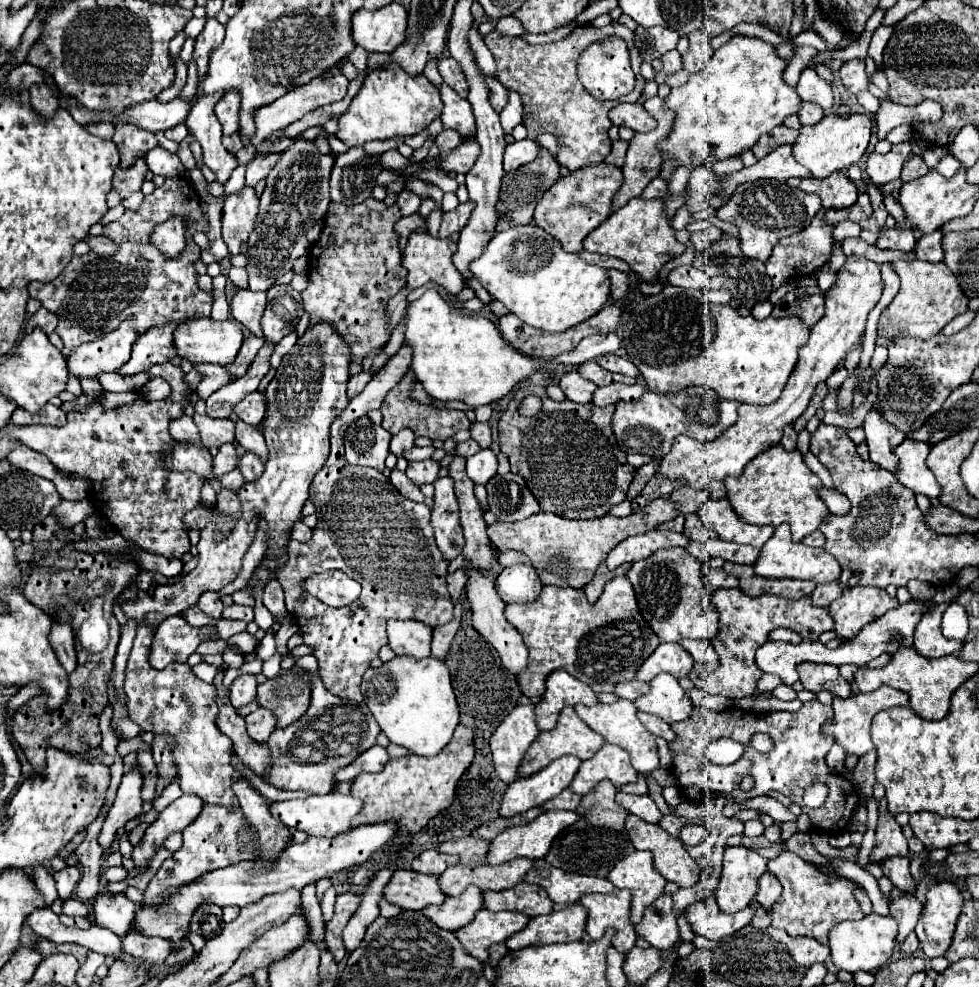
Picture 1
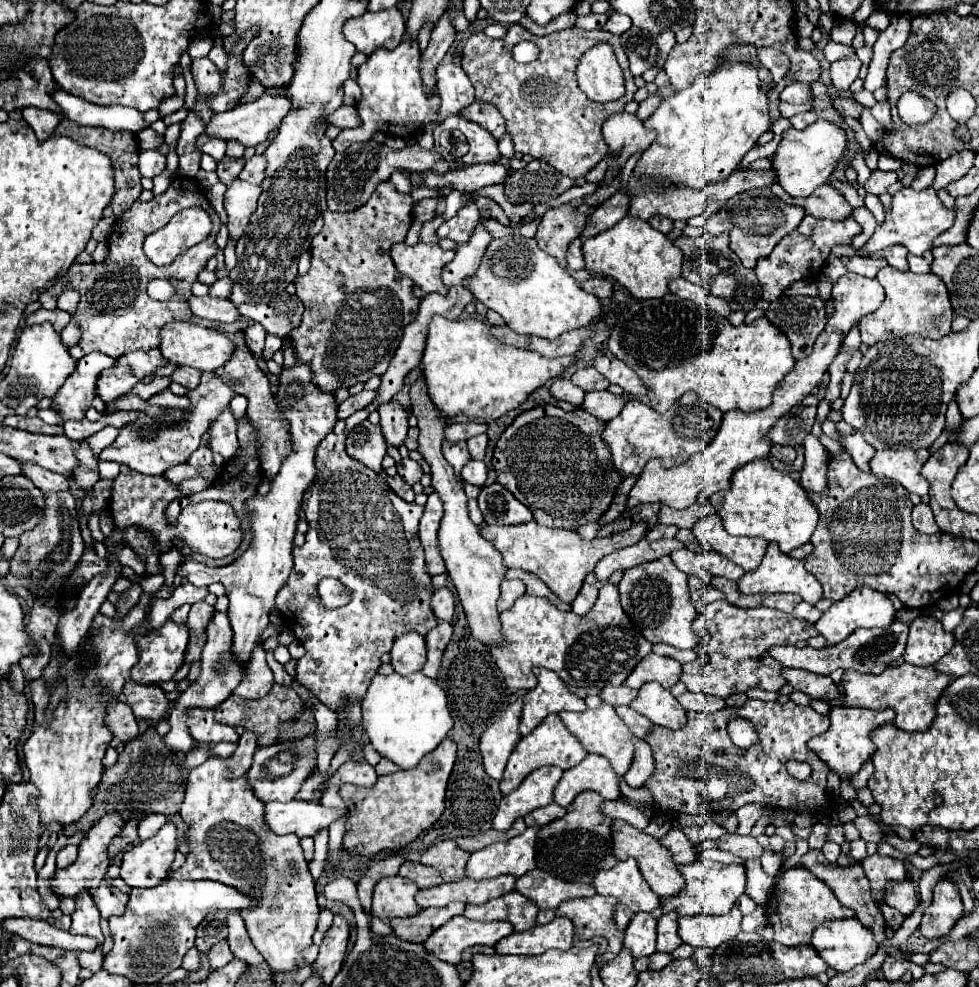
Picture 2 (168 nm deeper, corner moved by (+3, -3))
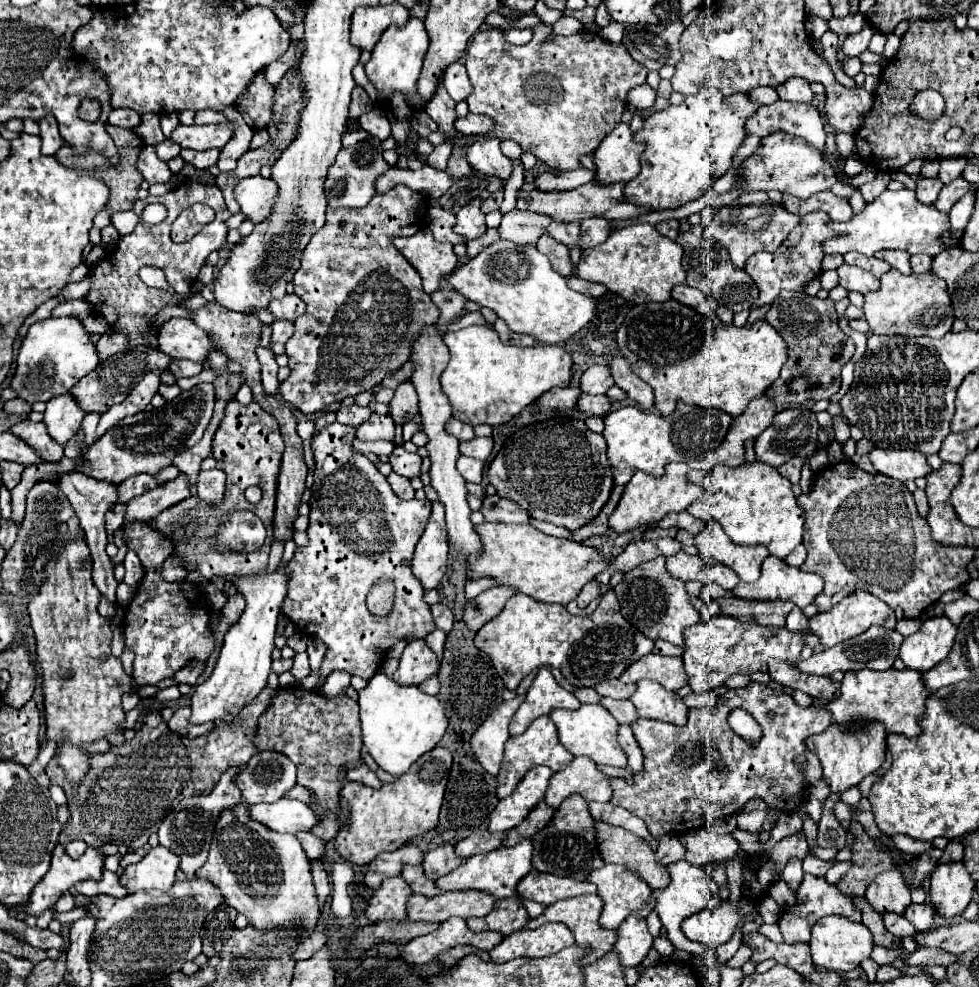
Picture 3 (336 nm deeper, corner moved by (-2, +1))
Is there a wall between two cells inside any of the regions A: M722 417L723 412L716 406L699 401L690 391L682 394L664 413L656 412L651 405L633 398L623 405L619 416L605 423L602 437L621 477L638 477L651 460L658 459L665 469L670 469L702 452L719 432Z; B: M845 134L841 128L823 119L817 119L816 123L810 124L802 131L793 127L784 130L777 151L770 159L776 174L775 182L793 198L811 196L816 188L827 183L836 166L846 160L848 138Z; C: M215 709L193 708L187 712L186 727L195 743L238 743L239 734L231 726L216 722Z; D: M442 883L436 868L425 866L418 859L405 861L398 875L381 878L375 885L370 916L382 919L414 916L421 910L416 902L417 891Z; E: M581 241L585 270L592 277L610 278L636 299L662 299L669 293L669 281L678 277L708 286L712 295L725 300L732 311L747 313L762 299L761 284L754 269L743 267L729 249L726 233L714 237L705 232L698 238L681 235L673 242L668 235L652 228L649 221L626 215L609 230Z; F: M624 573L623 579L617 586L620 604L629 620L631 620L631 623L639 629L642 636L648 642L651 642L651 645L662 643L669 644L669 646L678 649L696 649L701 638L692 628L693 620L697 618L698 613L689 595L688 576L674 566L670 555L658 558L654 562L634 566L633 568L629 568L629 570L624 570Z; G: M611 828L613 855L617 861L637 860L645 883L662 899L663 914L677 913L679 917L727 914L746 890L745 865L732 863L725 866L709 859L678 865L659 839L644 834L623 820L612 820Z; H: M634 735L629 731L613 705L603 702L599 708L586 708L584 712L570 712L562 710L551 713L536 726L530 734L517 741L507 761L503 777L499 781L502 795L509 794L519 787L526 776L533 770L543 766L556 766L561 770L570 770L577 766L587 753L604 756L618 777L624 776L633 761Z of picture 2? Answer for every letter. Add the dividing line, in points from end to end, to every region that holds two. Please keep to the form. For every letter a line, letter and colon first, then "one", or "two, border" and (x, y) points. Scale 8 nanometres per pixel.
A: one
B: one
C: one
D: two, border (398, 875), (400, 874), (405, 878), (411, 879), (420, 888)
E: two, border (674, 242), (674, 245), (683, 256), (681, 264), (682, 276)
F: one
G: two, border (678, 865), (678, 872), (682, 877), (684, 886), (678, 893), (662, 899)
H: two, border (558, 713), (558, 717), (566, 729), (587, 752)

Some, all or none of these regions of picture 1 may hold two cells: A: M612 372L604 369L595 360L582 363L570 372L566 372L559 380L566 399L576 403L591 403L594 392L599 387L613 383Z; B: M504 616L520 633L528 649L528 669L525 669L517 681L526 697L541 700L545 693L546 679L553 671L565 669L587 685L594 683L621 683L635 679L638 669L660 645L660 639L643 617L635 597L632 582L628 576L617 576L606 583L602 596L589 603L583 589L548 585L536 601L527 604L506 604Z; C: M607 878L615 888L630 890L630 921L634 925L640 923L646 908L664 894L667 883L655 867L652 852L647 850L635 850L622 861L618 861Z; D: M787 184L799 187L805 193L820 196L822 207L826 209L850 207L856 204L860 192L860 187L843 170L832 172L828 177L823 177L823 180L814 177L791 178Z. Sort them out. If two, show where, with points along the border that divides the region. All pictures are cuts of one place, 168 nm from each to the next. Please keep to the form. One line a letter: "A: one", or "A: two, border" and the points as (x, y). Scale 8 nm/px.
A: two, border (575, 368), (582, 376), (588, 378), (597, 386)
B: one
C: one
D: one

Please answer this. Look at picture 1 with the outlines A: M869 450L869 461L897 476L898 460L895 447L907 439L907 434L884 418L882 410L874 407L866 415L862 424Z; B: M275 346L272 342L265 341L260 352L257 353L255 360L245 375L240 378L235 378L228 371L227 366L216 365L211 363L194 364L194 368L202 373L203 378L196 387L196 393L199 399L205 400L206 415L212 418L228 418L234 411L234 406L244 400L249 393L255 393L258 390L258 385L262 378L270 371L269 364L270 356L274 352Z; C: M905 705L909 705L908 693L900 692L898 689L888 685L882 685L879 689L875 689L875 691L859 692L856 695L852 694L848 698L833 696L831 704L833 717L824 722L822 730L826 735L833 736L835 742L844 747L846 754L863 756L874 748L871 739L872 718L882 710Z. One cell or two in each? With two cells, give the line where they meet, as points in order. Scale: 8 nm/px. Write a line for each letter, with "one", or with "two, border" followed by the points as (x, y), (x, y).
A: one
B: two, border (235, 379), (218, 388), (205, 400)
C: one

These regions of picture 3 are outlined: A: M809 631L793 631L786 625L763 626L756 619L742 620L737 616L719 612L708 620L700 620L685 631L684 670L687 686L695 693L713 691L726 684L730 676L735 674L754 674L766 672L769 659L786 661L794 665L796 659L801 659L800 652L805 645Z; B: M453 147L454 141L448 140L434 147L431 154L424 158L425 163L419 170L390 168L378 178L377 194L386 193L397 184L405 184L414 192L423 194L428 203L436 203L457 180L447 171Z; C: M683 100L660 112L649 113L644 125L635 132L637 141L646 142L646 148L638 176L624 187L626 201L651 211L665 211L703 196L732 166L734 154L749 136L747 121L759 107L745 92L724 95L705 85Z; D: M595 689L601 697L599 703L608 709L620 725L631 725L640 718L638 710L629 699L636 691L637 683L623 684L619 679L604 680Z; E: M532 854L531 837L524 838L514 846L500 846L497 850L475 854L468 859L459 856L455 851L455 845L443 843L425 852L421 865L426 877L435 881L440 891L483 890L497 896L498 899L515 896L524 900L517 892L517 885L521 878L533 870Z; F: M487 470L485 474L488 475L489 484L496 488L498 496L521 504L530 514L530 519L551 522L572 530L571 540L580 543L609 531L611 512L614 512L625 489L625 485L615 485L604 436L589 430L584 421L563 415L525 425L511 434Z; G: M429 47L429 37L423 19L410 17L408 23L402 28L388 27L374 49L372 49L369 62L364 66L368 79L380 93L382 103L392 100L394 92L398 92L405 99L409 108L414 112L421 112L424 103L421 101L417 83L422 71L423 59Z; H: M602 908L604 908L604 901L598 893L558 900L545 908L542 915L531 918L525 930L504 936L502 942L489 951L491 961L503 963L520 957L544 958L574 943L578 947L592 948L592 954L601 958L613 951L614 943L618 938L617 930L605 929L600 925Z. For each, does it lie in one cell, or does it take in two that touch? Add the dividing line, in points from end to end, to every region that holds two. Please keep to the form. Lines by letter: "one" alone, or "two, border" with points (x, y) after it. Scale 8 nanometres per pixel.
A: one
B: two, border (424, 163), (429, 163), (433, 167), (446, 170)
C: one
D: two, border (601, 697), (615, 698), (628, 699)
E: two, border (465, 859), (453, 870), (434, 880)
F: two, border (615, 485), (598, 513), (589, 522), (573, 531)
G: one
H: two, border (526, 929), (534, 928), (546, 922), (561, 921), (569, 927), (575, 942)

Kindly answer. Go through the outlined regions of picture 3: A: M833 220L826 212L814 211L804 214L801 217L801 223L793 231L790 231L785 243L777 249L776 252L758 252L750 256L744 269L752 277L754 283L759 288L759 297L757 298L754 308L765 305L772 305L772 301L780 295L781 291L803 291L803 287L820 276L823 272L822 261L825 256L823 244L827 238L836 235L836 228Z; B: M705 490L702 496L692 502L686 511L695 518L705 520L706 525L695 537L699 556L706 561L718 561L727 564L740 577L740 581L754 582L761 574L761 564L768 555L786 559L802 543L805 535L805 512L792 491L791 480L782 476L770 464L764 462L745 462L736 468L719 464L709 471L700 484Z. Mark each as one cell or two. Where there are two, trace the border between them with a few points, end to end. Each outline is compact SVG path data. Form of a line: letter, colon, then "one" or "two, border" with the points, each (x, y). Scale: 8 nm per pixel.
A: one
B: two, border (706, 523), (715, 520), (736, 543), (760, 544), (770, 554)

